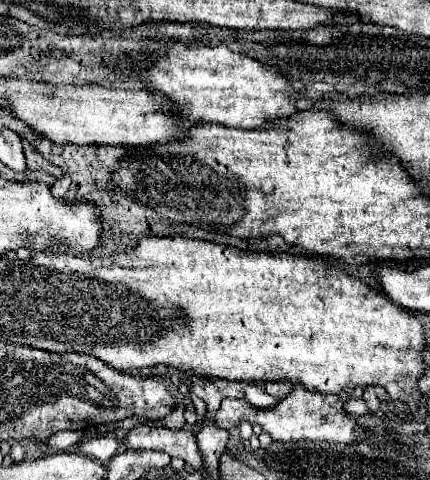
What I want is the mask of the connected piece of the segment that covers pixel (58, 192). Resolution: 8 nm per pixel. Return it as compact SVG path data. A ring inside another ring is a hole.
M64 174L63 177L56 182L51 187L51 193L55 198L64 198L68 188L71 184L71 179L68 175Z

